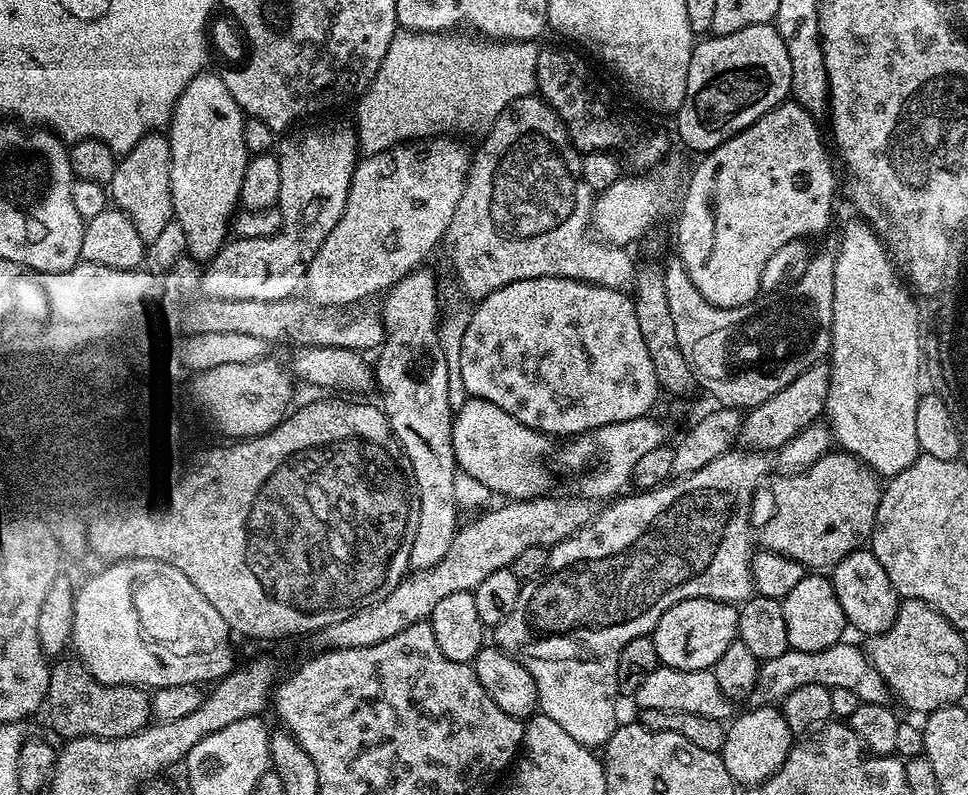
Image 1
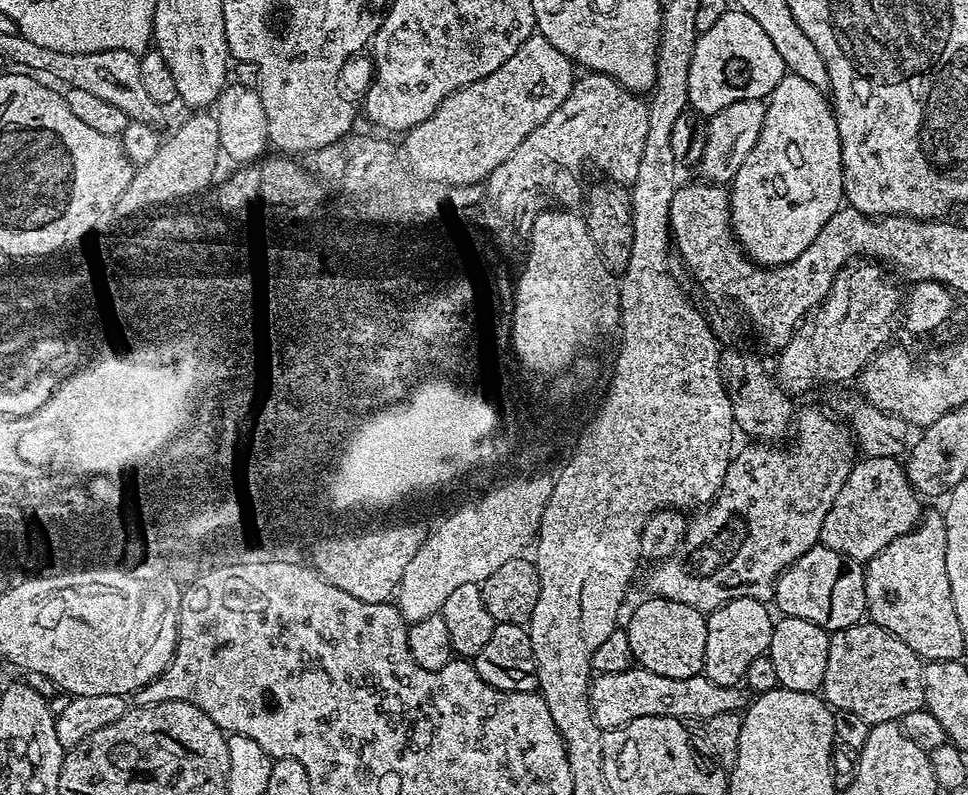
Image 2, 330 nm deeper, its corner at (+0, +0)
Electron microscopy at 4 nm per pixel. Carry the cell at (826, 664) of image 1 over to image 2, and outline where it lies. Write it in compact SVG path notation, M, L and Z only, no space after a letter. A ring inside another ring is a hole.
M633 666L618 674L593 675L592 684L588 687L590 710L594 714L594 722L598 722L601 730L621 728L634 718L647 716L672 716L675 720L699 722L706 718L714 718L714 714L740 712L745 707L746 692L740 686L718 686L718 682L710 682L710 678L703 674L690 678L666 678L662 674L654 674L650 670Z

